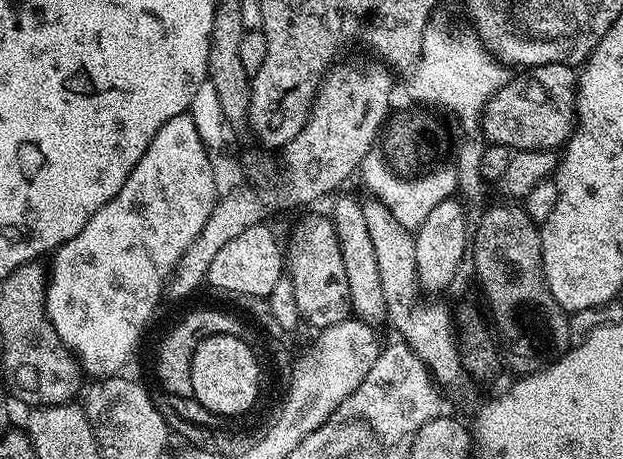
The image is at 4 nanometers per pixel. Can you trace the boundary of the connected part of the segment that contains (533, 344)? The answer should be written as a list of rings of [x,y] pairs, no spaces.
[[[499,203],[493,208],[485,207],[482,212],[484,217],[477,224],[475,221],[474,231],[470,236],[470,264],[472,260],[473,266],[476,267],[476,280],[484,291],[484,300],[488,303],[487,315],[502,345],[506,364],[509,364],[516,374],[541,372],[547,364],[553,364],[568,353],[572,344],[568,325],[569,313],[565,312],[562,306],[558,306],[554,294],[550,294],[542,262],[542,238],[538,225],[519,203]]]

